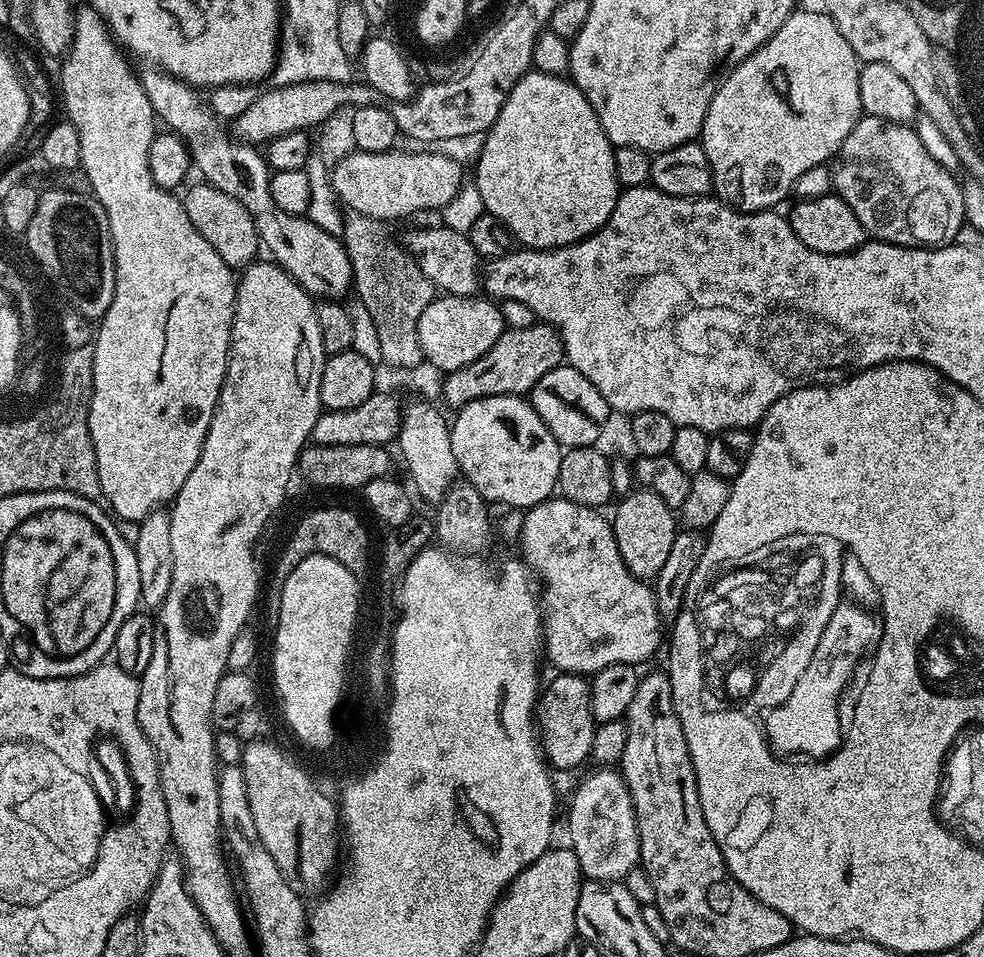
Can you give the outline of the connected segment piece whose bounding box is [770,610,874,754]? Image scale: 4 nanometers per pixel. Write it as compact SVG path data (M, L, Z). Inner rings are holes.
M860 610L836 612L833 616L827 617L810 666L806 666L804 670L804 682L798 684L792 700L772 716L770 736L778 750L808 750L814 754L826 754L826 750L830 750L836 744L836 698L850 674L850 668L860 648L874 634L874 630L870 628L870 620L864 614L860 614ZM782 722L788 724L782 725Z

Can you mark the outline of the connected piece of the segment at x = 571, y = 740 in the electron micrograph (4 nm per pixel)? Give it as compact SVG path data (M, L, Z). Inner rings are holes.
M560 672L549 684L547 681L538 697L535 717L540 743L547 763L553 769L576 768L592 756L597 722L592 717L592 686L583 675Z

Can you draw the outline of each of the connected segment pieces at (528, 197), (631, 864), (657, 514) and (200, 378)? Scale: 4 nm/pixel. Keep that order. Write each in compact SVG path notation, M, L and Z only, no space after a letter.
M529 70L510 90L498 118L492 123L483 140L484 145L480 148L480 157L476 160L474 183L478 194L482 194L484 211L487 215L498 218L507 226L524 248L561 248L562 246L577 244L579 240L584 240L587 236L593 236L598 229L604 227L604 224L610 218L610 214L614 214L614 206L618 202L622 191L621 182L615 172L614 146L606 138L590 102L582 94L580 87L572 83L571 79Z
M600 766L576 788L568 810L571 850L578 856L581 874L589 880L622 882L640 863L640 835L632 795L615 767Z
M633 490L619 501L616 513L610 516L614 542L618 542L618 554L626 562L626 570L645 582L655 581L678 531L677 513L658 494L647 490Z
M81 6L75 9L75 13L74 38L63 57L64 65L60 68L60 88L64 91L64 108L68 111L67 119L78 130L80 167L90 178L92 195L108 215L114 262L116 263L114 298L110 302L110 310L106 310L106 314L99 320L94 332L94 378L92 379L92 401L88 407L88 429L90 438L94 442L94 454L98 462L98 482L102 486L102 494L107 507L120 520L139 522L148 517L151 512L171 505L172 501L176 499L182 482L190 478L190 470L194 470L202 454L204 439L220 397L220 387L228 365L228 344L232 340L232 315L236 313L238 280L233 269L229 268L226 262L222 262L218 250L214 250L214 246L210 246L210 242L206 242L206 238L198 234L198 230L192 225L186 214L183 203L177 197L175 200L172 197L175 195L169 189L158 186L158 182L154 182L154 174L150 170L150 142L157 134L158 121L156 112L150 106L150 98L146 98L146 90L140 85L137 69L134 70L128 65L129 57L122 51L121 45L108 31L107 24L95 10Z

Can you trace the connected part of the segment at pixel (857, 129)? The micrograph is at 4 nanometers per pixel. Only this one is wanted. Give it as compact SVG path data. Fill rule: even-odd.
M861 115L860 120L850 130L842 142L838 153L840 165L834 168L834 192L854 210L854 218L862 222L865 233L871 239L884 240L888 244L906 244L935 248L951 244L957 239L960 227L966 221L963 210L963 190L961 181L953 173L947 172L926 152L926 146L918 138L915 127L895 124L877 116Z

